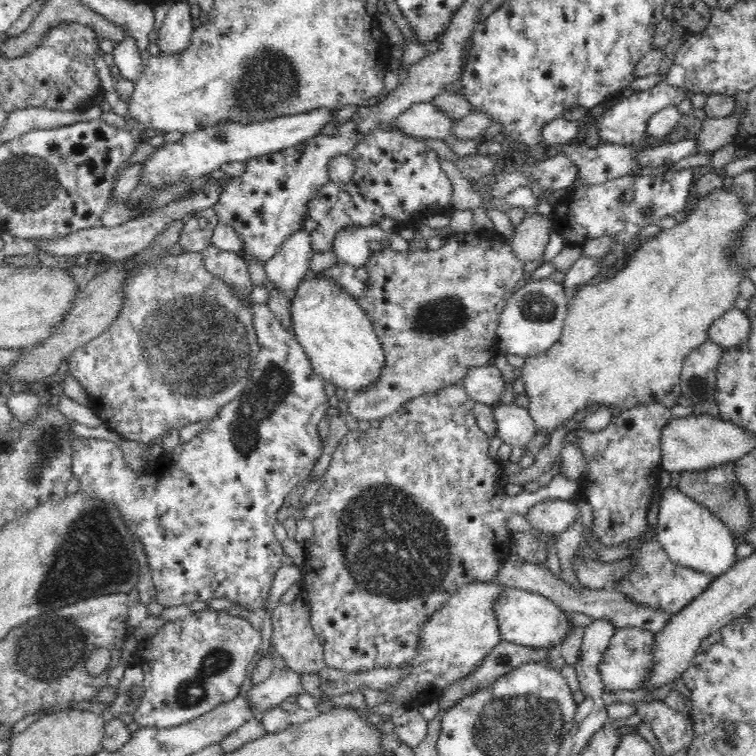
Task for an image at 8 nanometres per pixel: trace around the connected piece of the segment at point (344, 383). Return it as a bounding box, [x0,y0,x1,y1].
[291,274,386,395]

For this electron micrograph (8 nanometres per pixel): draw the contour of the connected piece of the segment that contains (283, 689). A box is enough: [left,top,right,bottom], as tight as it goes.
[244,666,302,718]

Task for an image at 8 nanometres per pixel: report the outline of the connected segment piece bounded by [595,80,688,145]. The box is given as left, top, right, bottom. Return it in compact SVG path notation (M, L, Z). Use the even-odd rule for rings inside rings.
M662 80L653 88L636 92L631 97L621 98L619 102L614 102L614 106L610 106L605 110L603 117L598 117L595 120L601 144L631 145L633 142L646 139L649 136L647 134L647 125L650 117L667 106L680 105L680 102L687 95L688 92L683 88L672 86L666 80Z

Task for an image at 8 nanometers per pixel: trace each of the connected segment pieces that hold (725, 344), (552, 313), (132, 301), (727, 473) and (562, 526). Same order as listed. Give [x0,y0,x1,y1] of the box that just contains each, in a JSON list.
[[708,307,751,350],[497,278,570,358],[69,251,260,444],[678,462,754,536],[525,497,580,535]]

